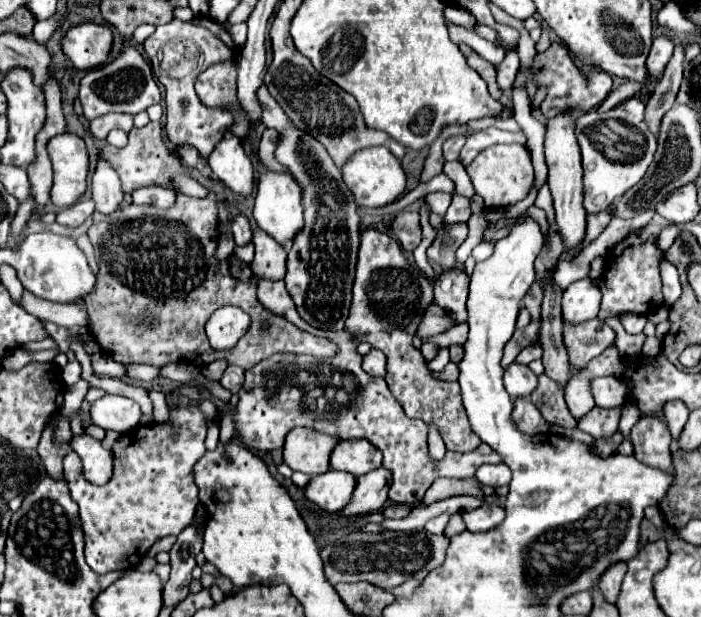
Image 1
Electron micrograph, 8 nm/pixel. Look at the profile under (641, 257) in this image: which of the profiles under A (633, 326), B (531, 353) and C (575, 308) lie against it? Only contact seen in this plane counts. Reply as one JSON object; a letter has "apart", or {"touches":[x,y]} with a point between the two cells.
{"A":{"touches":[633,313]},"B":"apart","C":{"touches":[601,297]}}

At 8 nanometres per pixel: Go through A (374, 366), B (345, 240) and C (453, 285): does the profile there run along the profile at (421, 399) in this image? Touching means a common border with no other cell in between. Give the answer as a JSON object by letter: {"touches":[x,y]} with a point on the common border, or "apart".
{"A":{"touches":[386,359]},"B":{"touches":[354,278]},"C":{"touches":[433,294]}}

